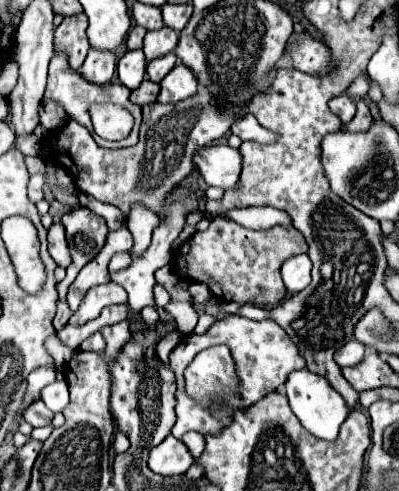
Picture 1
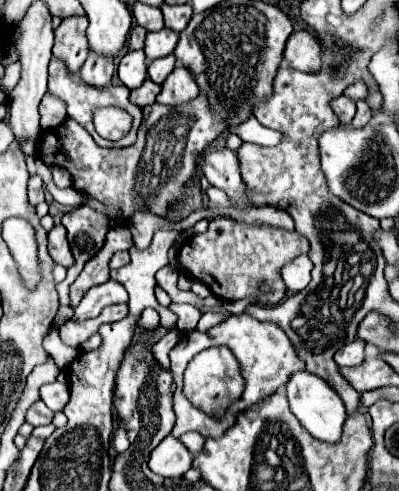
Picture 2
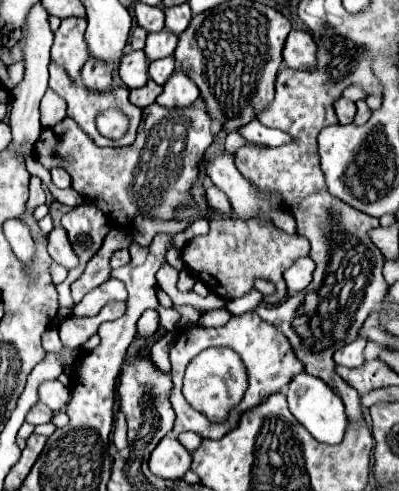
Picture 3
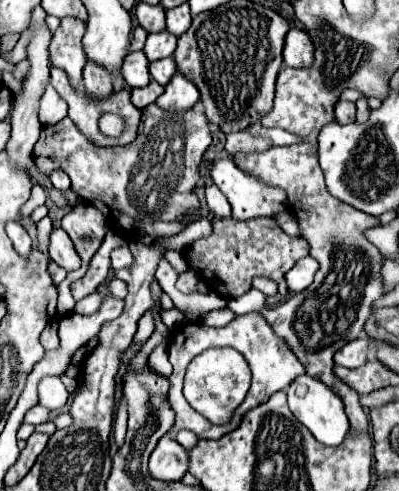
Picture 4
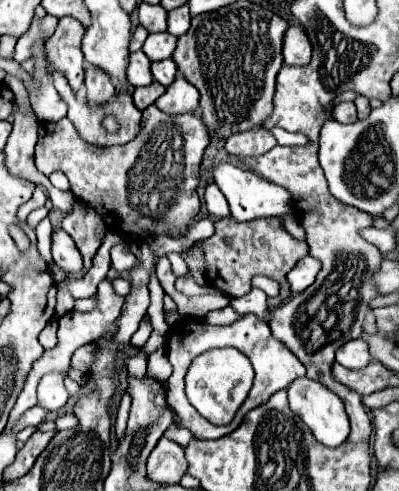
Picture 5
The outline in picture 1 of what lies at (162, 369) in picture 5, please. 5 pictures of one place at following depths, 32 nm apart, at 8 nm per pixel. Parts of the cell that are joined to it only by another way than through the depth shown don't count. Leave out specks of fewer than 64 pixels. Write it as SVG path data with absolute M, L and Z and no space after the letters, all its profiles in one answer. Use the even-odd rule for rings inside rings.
M178 330L166 334L166 336L160 340L160 344L156 346L158 358L160 358L162 362L168 362L168 354L172 352L172 348L174 348L178 342L180 342L180 332L178 332Z

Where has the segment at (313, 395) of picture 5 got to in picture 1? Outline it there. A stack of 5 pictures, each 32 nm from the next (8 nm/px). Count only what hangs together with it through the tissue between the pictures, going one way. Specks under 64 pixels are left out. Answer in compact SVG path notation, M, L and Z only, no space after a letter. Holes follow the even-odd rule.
M302 368L302 370L290 372L284 386L286 386L286 396L288 396L288 400L290 400L290 408L292 408L292 412L296 414L296 418L300 420L300 424L302 424L310 434L314 434L316 438L336 440L342 422L344 422L344 420L348 418L348 414L350 414L350 408L348 408L348 404L344 402L344 398L330 386L330 382L328 382L324 376L314 374L314 372L310 372L310 370Z

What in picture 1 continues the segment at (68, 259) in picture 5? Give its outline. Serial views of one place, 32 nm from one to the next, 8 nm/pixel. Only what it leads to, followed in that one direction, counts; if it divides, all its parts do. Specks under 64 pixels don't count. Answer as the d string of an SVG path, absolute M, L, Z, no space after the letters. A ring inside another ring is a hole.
M54 222L48 228L48 252L54 258L54 262L62 268L66 268L70 264L70 252L68 252L68 244L64 238L64 226L60 222Z

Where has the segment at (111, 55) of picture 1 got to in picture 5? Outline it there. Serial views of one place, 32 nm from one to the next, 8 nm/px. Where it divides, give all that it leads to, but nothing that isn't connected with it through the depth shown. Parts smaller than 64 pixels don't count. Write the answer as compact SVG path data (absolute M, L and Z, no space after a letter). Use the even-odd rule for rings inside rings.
M88 66L86 68L86 78L84 78L84 86L86 86L86 98L88 98L88 104L92 106L100 106L100 104L106 104L114 98L116 90L110 82L110 76L96 68L96 66Z

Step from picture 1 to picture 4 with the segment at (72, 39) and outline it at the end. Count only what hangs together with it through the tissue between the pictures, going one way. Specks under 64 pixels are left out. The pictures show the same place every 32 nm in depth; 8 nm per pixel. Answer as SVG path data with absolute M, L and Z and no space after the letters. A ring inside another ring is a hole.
M62 18L50 44L50 64L62 68L68 74L70 84L74 88L80 86L82 68L86 64L86 52L82 44L84 32L86 32L86 24L82 20Z

